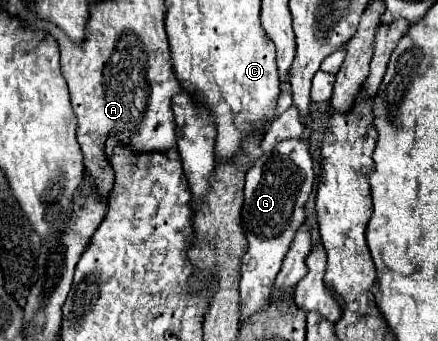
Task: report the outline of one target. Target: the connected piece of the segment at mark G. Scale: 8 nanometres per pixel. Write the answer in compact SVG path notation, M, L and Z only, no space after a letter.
M292 138L276 144L246 172L242 228L248 250L240 264L240 322L248 320L270 304L274 280L280 272L282 260L290 250L294 232L306 218L304 204L312 192L312 186L314 172L308 138Z

